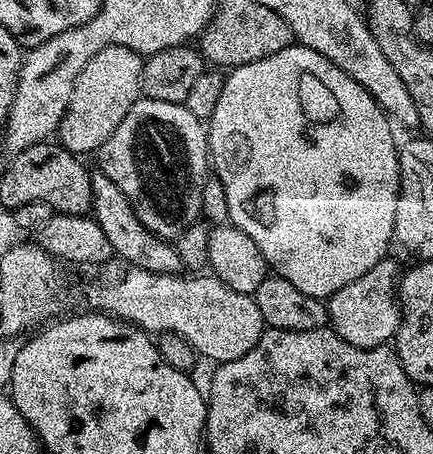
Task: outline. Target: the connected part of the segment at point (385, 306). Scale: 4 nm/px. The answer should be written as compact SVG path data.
M390 260L377 261L369 271L360 275L360 279L352 279L352 283L340 287L340 291L336 291L325 302L329 328L333 329L340 339L361 349L377 349L385 346L395 340L398 331L400 306L396 300L396 286L400 280L400 268L398 269L396 262Z

